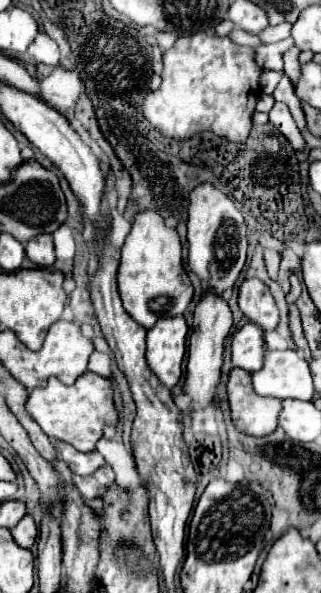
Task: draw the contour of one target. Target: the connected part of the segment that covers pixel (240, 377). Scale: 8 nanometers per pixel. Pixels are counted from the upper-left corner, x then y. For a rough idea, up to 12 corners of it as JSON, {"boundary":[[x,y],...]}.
{"boundary":[[232,368],[226,392],[236,430],[268,436],[280,400],[256,396],[250,372]]}

